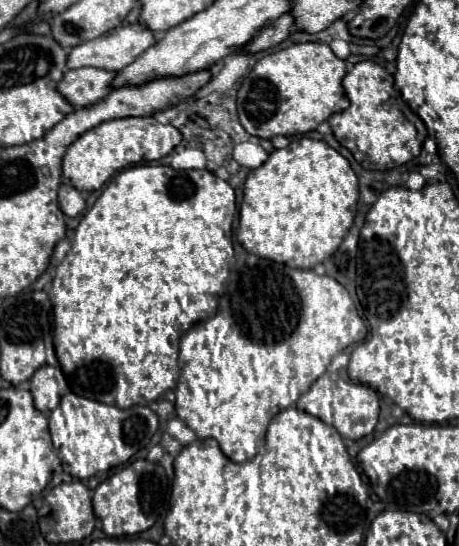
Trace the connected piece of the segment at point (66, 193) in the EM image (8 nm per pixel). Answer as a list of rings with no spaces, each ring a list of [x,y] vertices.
[[[64,183],[60,185],[60,191],[58,191],[58,203],[60,203],[60,209],[68,215],[68,217],[76,217],[84,211],[86,203],[84,203],[84,197],[80,195],[78,189],[74,189],[72,185]]]

